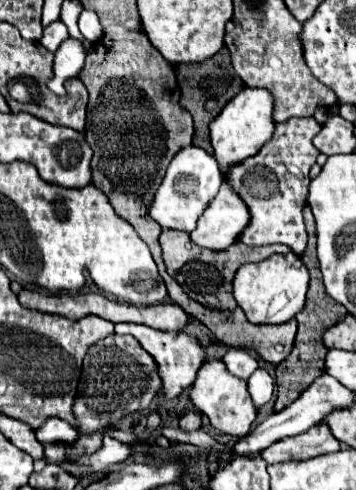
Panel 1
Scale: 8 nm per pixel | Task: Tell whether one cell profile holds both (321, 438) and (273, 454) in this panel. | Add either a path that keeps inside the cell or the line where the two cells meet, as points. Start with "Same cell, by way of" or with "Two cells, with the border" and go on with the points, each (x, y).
Same cell, by way of (297, 444)

